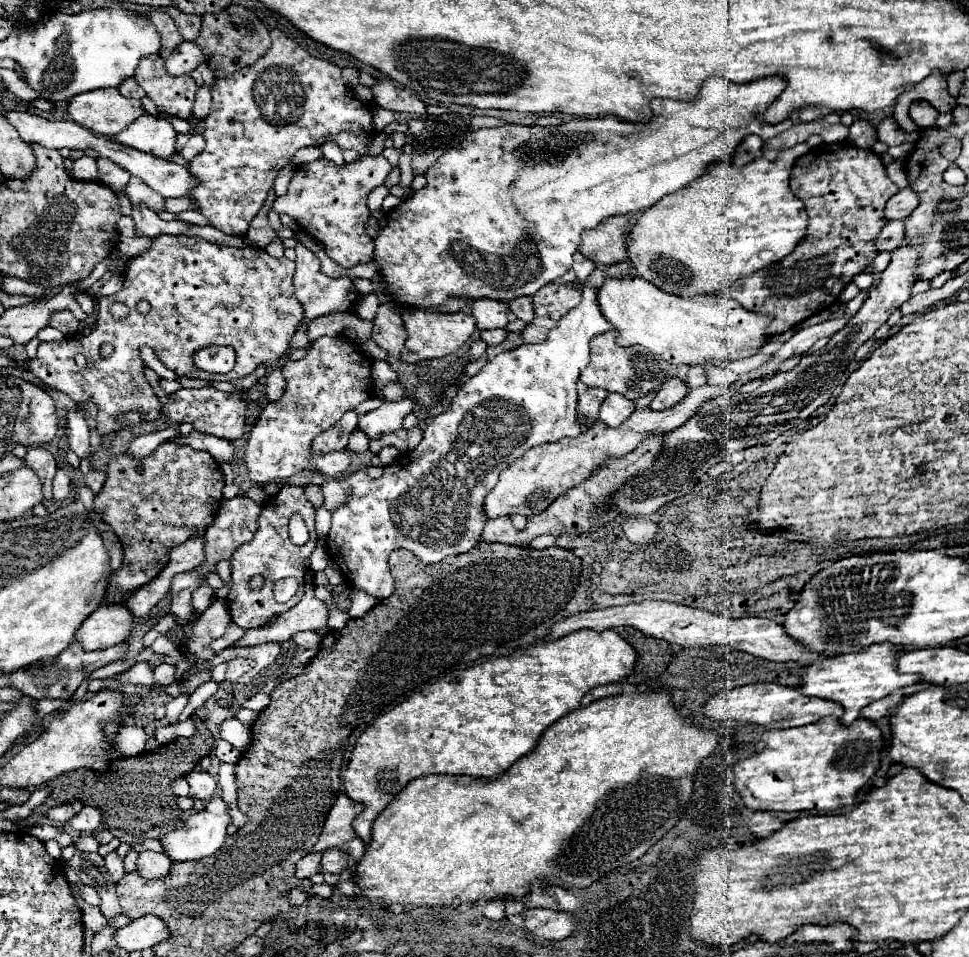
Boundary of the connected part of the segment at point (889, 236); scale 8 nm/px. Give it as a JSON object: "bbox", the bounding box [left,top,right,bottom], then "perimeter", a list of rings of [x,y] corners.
{"bbox":[874,220,904,252],"perimeter":[[[888,220],[882,228],[882,232],[878,234],[878,240],[874,240],[874,244],[878,244],[878,250],[892,252],[894,248],[902,246],[902,240],[904,240],[904,222]]]}

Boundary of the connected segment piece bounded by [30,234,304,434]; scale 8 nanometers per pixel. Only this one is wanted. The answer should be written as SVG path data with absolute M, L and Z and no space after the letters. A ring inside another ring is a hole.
M162 234L152 240L152 246L136 256L130 258L126 272L124 272L124 288L118 294L102 296L100 298L100 316L96 322L96 328L88 336L70 336L62 342L42 342L38 346L38 354L34 360L30 360L30 370L40 378L42 384L56 388L60 392L66 392L78 406L82 406L88 398L94 398L98 404L98 432L106 434L110 430L116 430L116 418L126 410L142 410L146 412L146 420L154 420L160 412L160 400L154 394L152 386L144 378L144 360L138 356L140 346L156 348L158 358L176 374L184 374L192 378L198 378L198 368L192 364L192 354L196 348L204 348L210 344L222 344L232 346L236 350L236 366L228 374L206 374L206 380L238 380L248 376L260 362L274 364L280 356L284 356L290 348L290 340L300 326L304 318L304 310L300 302L294 296L292 276L294 276L296 264L288 258L274 258L266 250L260 248L226 248L210 244L202 238L194 236L170 236ZM148 300L152 304L152 310L148 316L142 316L136 312L136 302ZM114 302L122 302L128 306L128 316L124 320L116 320L110 314L110 306ZM110 342L114 346L114 352L110 356L100 354L100 346Z

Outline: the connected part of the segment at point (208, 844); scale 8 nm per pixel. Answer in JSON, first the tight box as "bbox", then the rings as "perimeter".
{"bbox":[160,798,230,862],"perimeter":[[[212,798],[208,806],[196,814],[192,814],[182,828],[176,828],[172,832],[166,832],[160,836],[160,844],[164,848],[164,854],[174,862],[186,862],[186,860],[200,860],[206,856],[212,856],[226,838],[226,826],[230,824],[230,816],[226,814],[226,802],[222,798]]]}

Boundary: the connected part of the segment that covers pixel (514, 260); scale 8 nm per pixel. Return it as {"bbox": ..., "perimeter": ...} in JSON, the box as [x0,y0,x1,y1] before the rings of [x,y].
{"bbox":[374,76,792,310],"perimeter":[[[778,76],[770,78],[760,78],[748,84],[736,84],[726,78],[708,78],[696,96],[694,102],[680,102],[680,100],[662,100],[656,98],[650,106],[654,112],[654,120],[650,122],[624,122],[616,120],[614,116],[604,116],[604,118],[574,118],[570,122],[562,122],[558,126],[524,126],[524,124],[502,124],[498,128],[478,128],[458,144],[458,148],[446,150],[434,166],[424,174],[426,176],[426,186],[422,190],[416,190],[414,196],[402,200],[398,208],[388,212],[386,224],[380,230],[378,238],[374,240],[374,260],[378,264],[380,274],[386,280],[386,286],[396,292],[396,302],[406,304],[406,306],[416,306],[422,310],[436,310],[442,304],[446,304],[450,298],[466,298],[466,300],[476,300],[476,298],[494,298],[494,300],[504,300],[510,302],[518,296],[534,296],[538,288],[544,284],[550,284],[558,280],[570,266],[572,266],[572,256],[580,246],[580,232],[584,228],[594,228],[598,226],[604,218],[614,216],[614,214],[630,214],[638,210],[646,210],[652,204],[656,204],[662,196],[672,194],[680,188],[684,188],[688,182],[692,182],[696,176],[706,172],[706,166],[716,160],[728,162],[734,148],[740,144],[740,140],[748,134],[756,134],[762,140],[770,140],[776,134],[788,130],[792,126],[792,120],[784,120],[780,124],[766,124],[758,120],[758,112],[762,112],[770,102],[778,98],[778,94],[784,90],[784,80]]]}

